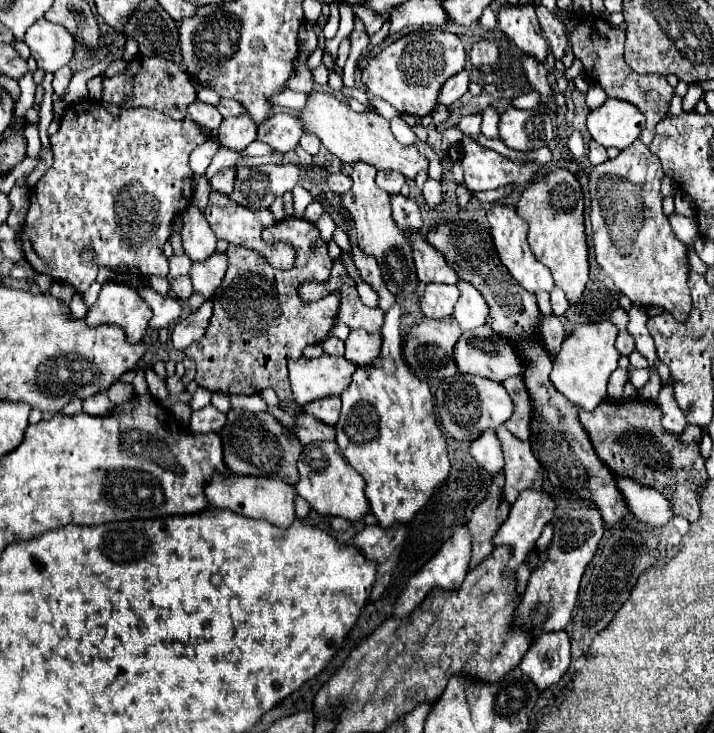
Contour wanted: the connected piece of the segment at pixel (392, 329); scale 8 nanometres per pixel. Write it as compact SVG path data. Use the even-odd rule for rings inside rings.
M396 303L382 325L382 353L398 361L398 369L386 375L380 357L372 365L358 365L350 387L340 395L342 409L336 423L336 443L346 461L364 477L366 497L380 527L408 523L432 497L434 489L448 477L448 443L436 425L434 401L428 383L418 379L402 359L400 347L400 305Z

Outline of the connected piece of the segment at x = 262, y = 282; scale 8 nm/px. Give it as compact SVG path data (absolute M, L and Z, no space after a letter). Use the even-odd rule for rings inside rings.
M286 217L266 229L266 241L290 241L298 255L296 267L290 271L272 269L256 251L240 245L230 245L228 271L216 291L214 315L198 345L190 345L184 353L196 363L196 383L212 393L244 393L254 395L266 387L276 389L280 399L292 399L288 387L286 361L302 357L302 349L312 343L322 343L336 323L338 291L318 301L302 301L298 287L306 281L326 281L330 277L332 259L326 251L326 241L320 237L316 223L306 219ZM310 241L318 241L318 249L310 249Z

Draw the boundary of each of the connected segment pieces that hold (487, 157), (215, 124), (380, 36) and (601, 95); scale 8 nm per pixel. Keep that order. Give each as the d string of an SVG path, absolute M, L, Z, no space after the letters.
M474 113L468 116L463 116L460 119L460 123L456 125L460 131L464 131L464 137L462 137L462 149L464 149L464 155L462 155L462 167L464 167L464 181L470 189L474 191L486 191L486 189L498 189L498 187L504 187L508 183L516 183L516 185L522 185L524 181L530 181L532 175L536 175L536 171L540 171L540 165L534 165L534 163L528 163L528 165L518 165L518 163L512 163L508 161L506 157L498 155L496 151L492 149L486 149L482 147L476 139L472 139L472 133L480 131L480 124L482 122L482 113Z
M194 101L192 105L188 105L188 117L196 123L200 123L202 127L210 129L210 131L216 131L222 123L222 115L218 113L218 109L214 105L208 105L208 103L202 103L202 101Z
M387 18L386 21L384 22L383 26L381 27L381 29L377 33L375 33L374 35L371 36L370 43L369 43L367 49L365 50L365 52L364 51L362 52L359 60L357 61L358 68L359 68L360 61L363 60L364 58L368 58L372 49L376 45L381 43L388 36L389 27L390 27L390 21L389 21L389 18Z
M590 83L590 89L586 93L586 105L590 111L598 109L602 103L606 101L606 93L596 85L596 83Z

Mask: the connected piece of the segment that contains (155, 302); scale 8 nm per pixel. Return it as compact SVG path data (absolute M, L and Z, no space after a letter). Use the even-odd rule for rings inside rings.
M144 287L138 293L144 299L144 303L150 305L150 309L152 309L152 319L150 319L150 327L152 329L168 327L168 325L172 325L180 317L182 307L180 307L180 303L176 299L172 299L172 297L160 297L150 287Z

